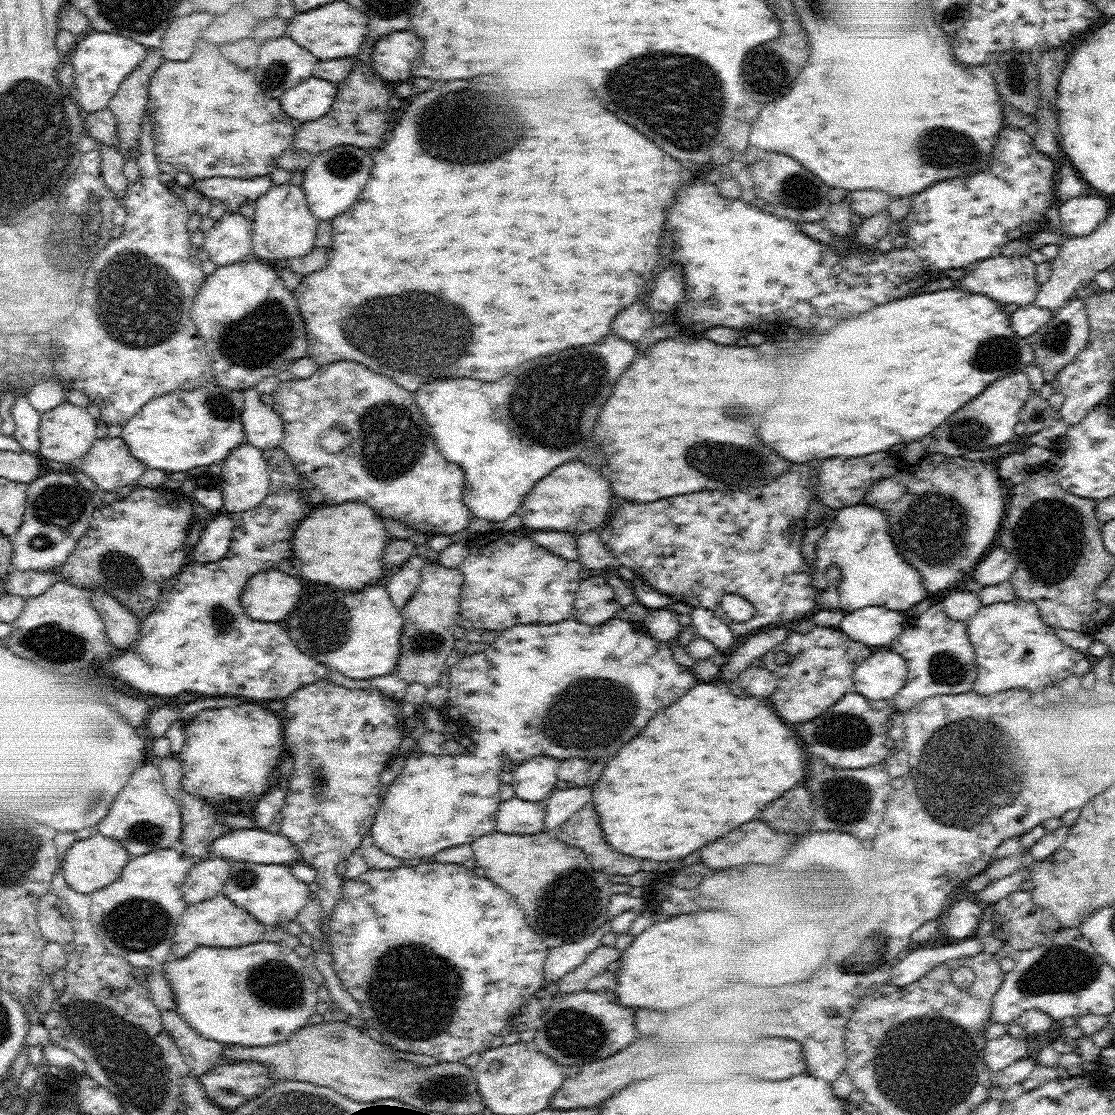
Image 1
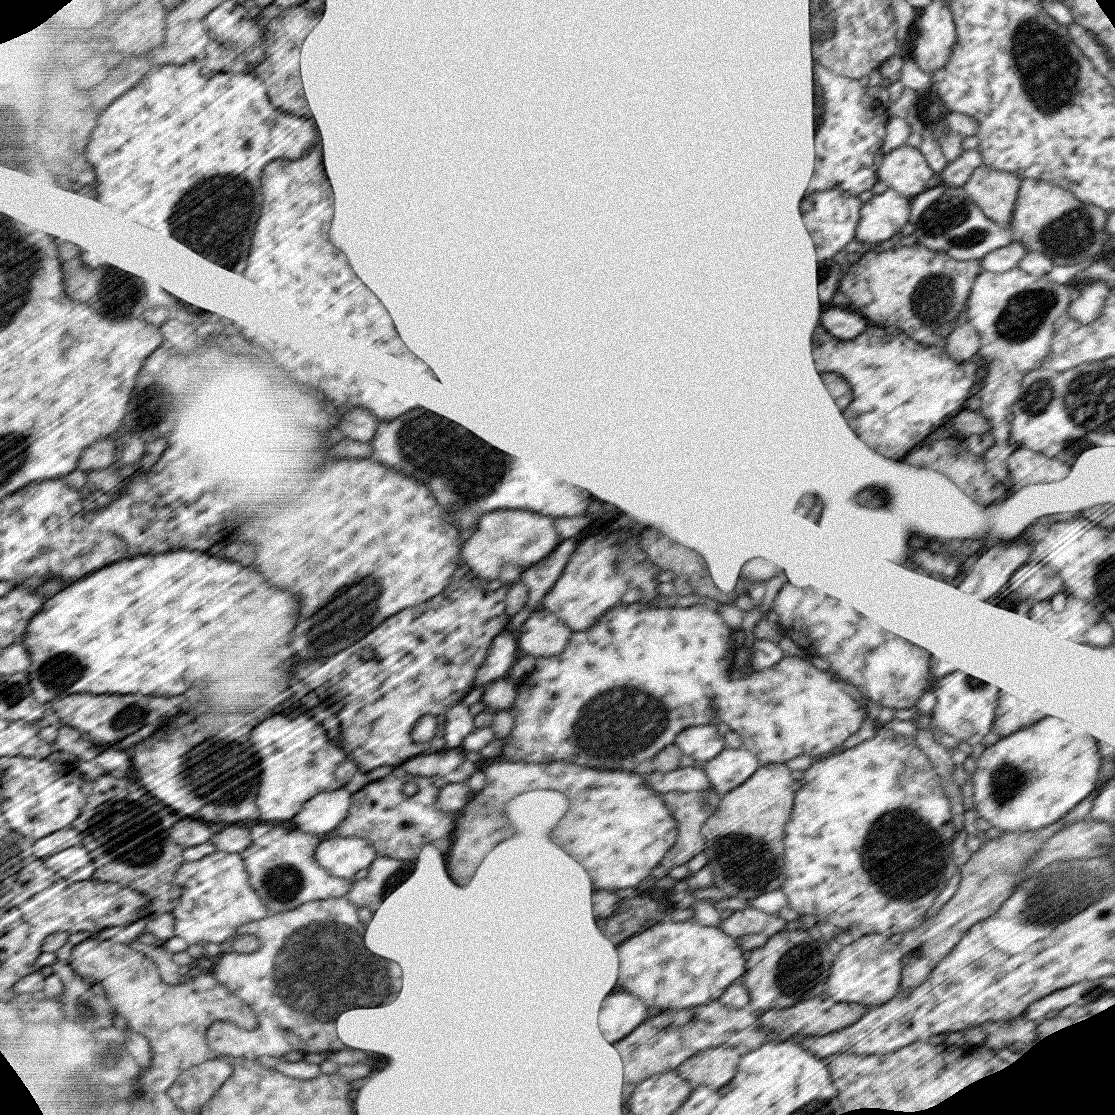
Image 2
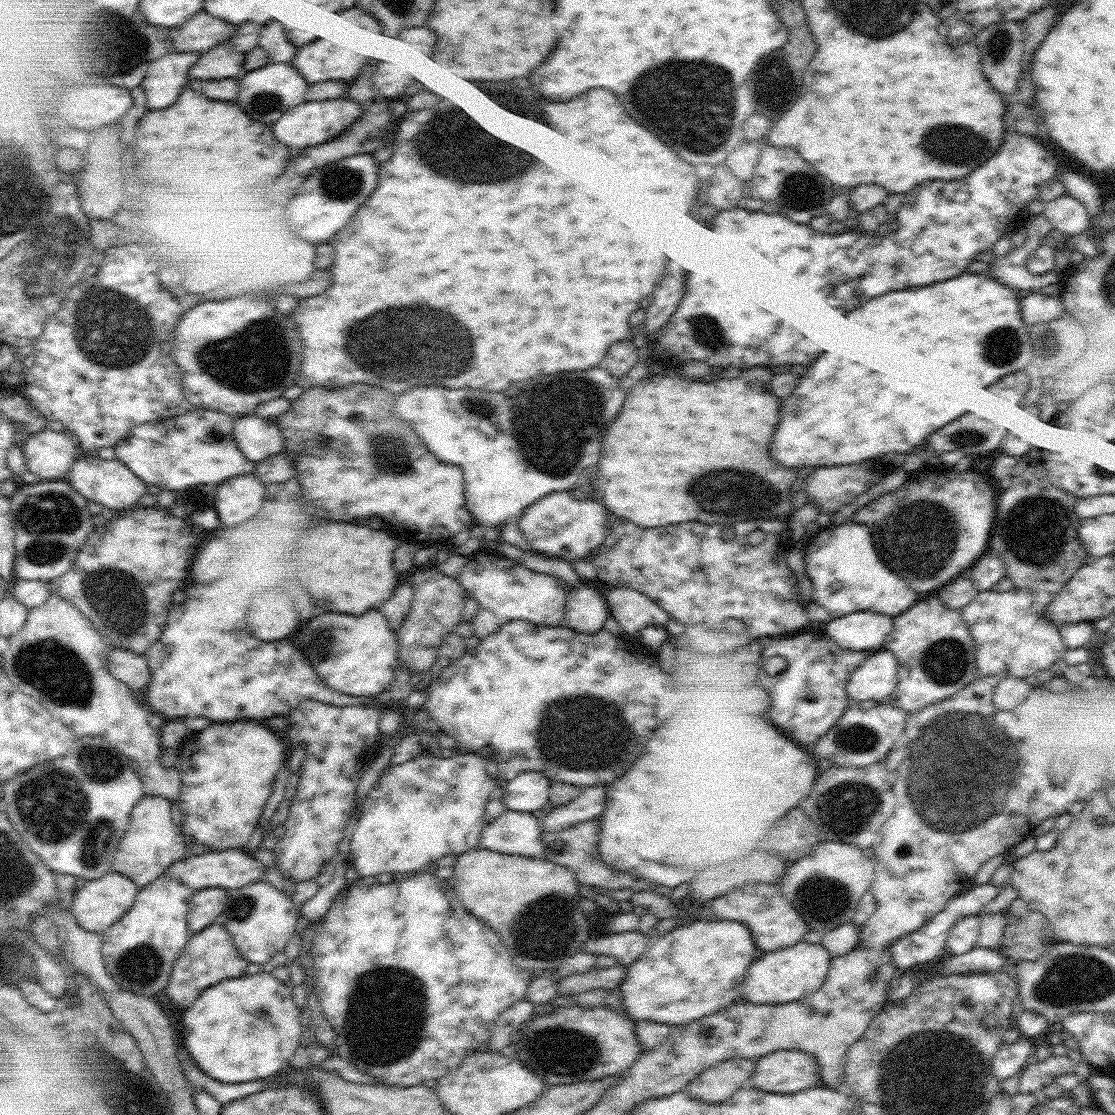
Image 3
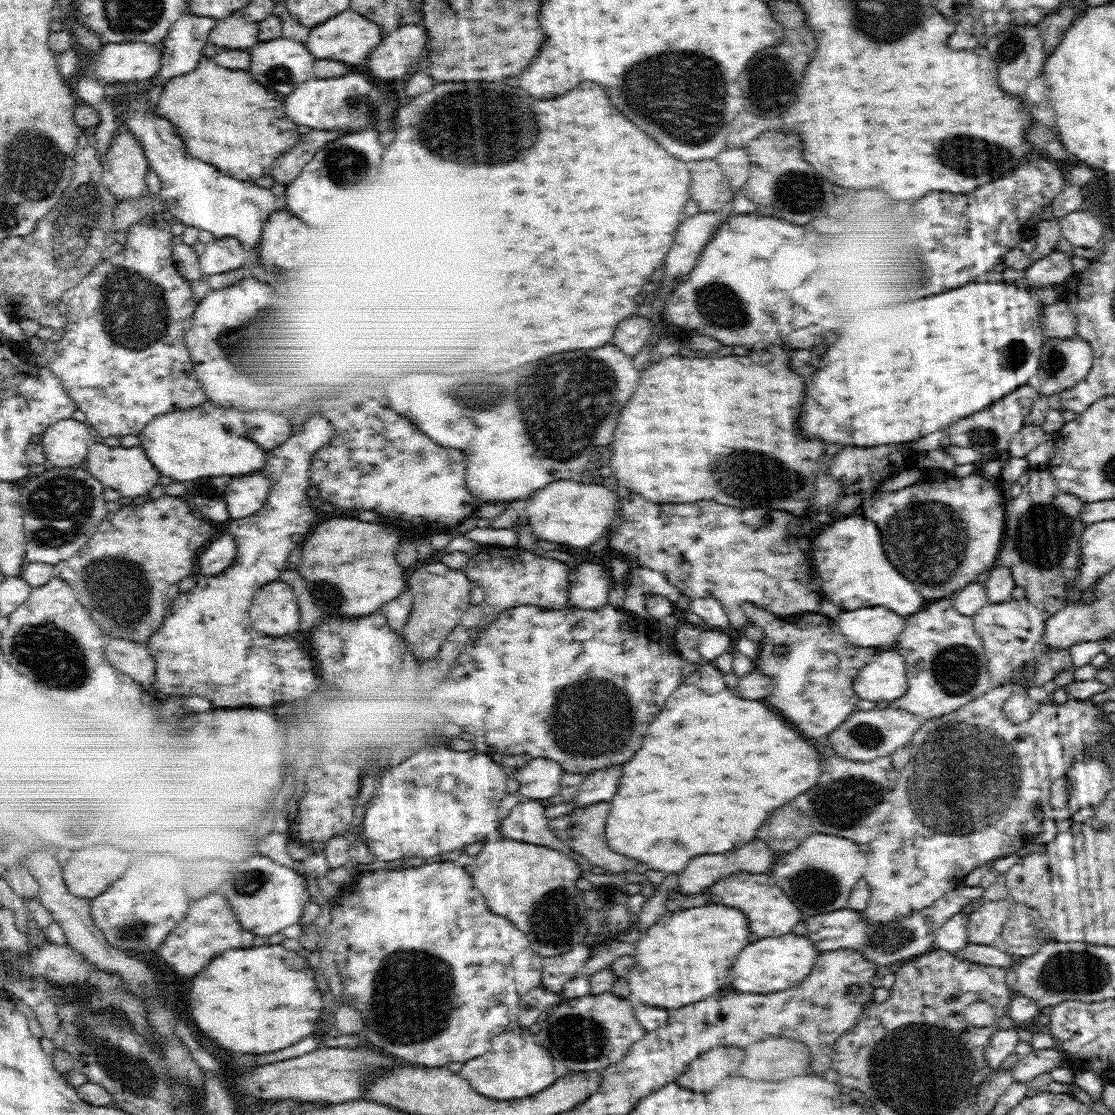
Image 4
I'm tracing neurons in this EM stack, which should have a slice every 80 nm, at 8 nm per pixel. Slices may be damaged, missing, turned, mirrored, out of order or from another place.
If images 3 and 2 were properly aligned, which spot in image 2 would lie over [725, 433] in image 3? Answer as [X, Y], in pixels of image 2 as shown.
[311, 565]

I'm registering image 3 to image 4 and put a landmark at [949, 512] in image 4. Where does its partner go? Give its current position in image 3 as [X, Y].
[939, 512]

